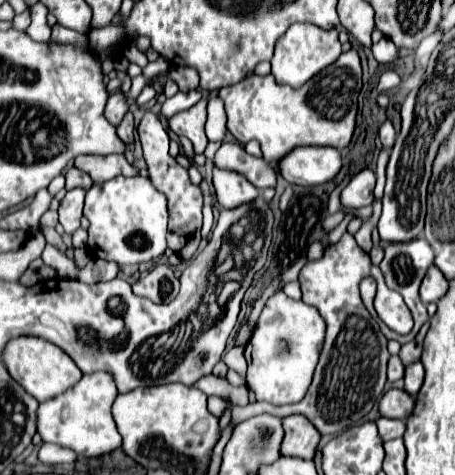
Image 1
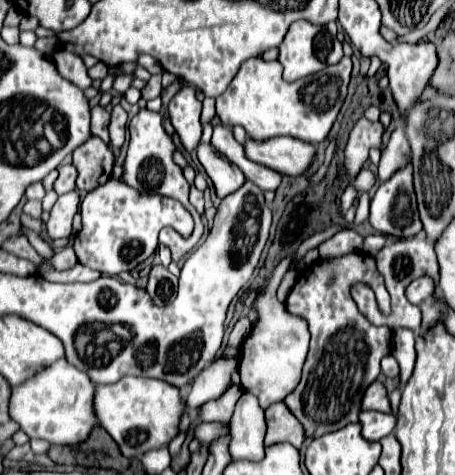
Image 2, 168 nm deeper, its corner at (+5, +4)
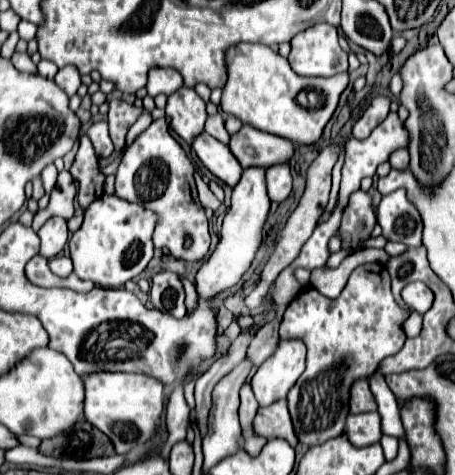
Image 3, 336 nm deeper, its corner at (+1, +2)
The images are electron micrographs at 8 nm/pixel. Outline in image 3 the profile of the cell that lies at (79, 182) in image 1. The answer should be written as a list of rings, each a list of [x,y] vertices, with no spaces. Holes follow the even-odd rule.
[[[61,171],[57,177],[57,183],[51,191],[51,201],[45,209],[35,213],[33,219],[33,231],[39,231],[47,219],[51,217],[63,217],[63,219],[71,219],[73,217],[73,205],[75,205],[75,185],[73,185],[73,177],[69,171]]]

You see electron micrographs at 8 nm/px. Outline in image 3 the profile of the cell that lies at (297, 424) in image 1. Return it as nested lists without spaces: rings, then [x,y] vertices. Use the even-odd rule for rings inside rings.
[[[281,399],[269,407],[259,407],[255,419],[253,419],[253,431],[257,435],[263,435],[267,439],[271,437],[281,437],[289,445],[297,445],[297,437],[293,431],[293,423],[287,411],[287,401]]]

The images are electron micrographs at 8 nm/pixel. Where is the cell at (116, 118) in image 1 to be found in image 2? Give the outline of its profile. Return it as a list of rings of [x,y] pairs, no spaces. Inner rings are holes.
[[[95,105],[91,109],[91,133],[101,137],[105,143],[109,143],[109,129],[107,129],[109,117],[111,117],[111,113],[101,105]]]

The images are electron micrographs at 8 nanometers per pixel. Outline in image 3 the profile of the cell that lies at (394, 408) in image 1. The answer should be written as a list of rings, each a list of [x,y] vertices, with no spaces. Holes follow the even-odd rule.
[[[357,379],[357,383],[353,383],[353,391],[349,397],[349,413],[365,413],[375,409],[377,409],[377,403],[369,391],[367,379]]]

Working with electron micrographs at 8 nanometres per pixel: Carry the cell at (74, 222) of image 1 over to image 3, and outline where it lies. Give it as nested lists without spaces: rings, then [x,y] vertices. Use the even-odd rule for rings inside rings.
[[[61,217],[49,219],[49,221],[39,229],[39,237],[41,237],[39,255],[45,257],[45,259],[57,257],[57,255],[65,249],[65,243],[67,243],[67,239],[69,239],[67,221],[61,219]]]

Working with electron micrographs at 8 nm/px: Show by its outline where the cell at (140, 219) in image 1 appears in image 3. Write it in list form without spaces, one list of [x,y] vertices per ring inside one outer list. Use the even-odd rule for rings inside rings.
[[[103,195],[93,201],[85,211],[83,225],[71,235],[69,257],[73,261],[73,273],[79,279],[89,279],[97,287],[119,289],[129,279],[137,277],[153,257],[153,229],[157,215],[135,203],[119,199],[115,195]]]

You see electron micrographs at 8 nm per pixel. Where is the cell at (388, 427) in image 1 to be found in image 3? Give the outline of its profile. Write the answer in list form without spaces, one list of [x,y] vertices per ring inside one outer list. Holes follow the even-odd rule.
[[[359,413],[359,415],[349,415],[345,423],[347,439],[355,447],[365,447],[379,443],[381,439],[381,419],[379,413]]]

